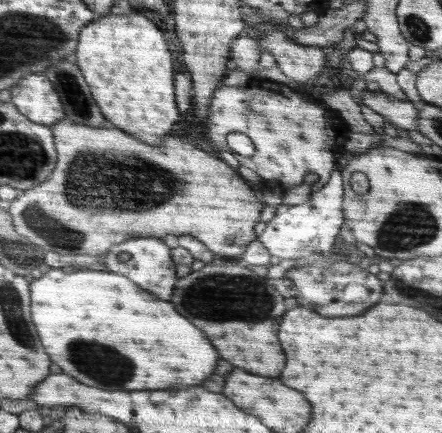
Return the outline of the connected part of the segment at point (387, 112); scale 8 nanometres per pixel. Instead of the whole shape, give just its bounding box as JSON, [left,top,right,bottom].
[363,91,418,130]

